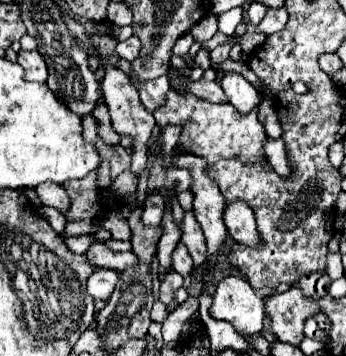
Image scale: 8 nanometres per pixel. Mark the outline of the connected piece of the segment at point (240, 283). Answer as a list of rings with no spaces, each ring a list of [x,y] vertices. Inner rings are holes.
[[[227,276],[219,282],[209,312],[215,320],[231,322],[239,334],[253,336],[263,328],[265,302],[245,278]]]

